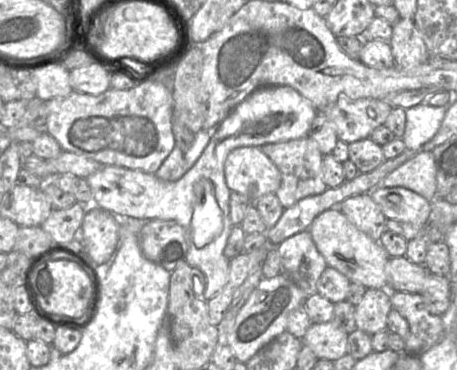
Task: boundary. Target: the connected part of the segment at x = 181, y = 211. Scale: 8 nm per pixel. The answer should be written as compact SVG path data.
M280 85L280 86L265 86L265 87L258 88L255 91L253 91L247 98L245 98L241 103L239 103L230 112L230 114L215 129L212 130L212 136L204 152L202 153L200 158L197 160L197 162L193 165L193 167L189 169L188 172L184 174L179 180L174 182L163 181L159 179L155 174L150 174L140 170L132 170L132 169L119 167L119 166L104 165L98 171L86 177L86 180L93 194L92 205L97 206L106 211L109 211L114 215L118 216L119 218L135 218L135 219L143 219L143 220L154 220L154 219L174 220L179 225L181 225L186 231L187 254L185 257L185 262L187 262L191 267L199 270L204 275L204 279L205 279L205 285L202 285L201 290L199 291L196 288L197 285L195 283L195 293L197 296L208 301L209 299L213 298L214 296L216 296L218 293L222 291L222 289L228 282L228 275L229 275L230 259L224 255L224 249L226 247L233 224L231 223L231 220L230 220L230 206L229 206L230 196L232 191L228 188L226 184L225 172L224 172L225 161L227 159L227 156L232 150L242 146L261 147L269 143L277 143L277 142L284 142L284 141L289 141L294 139L306 138L308 137L308 133L309 133L312 121L314 120L317 114L318 114L318 111L314 107L314 105L290 86Z

